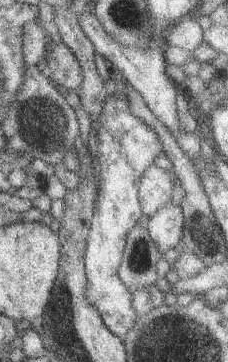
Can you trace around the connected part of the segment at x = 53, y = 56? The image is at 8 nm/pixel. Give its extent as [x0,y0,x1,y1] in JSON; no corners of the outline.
[44,40,83,92]

